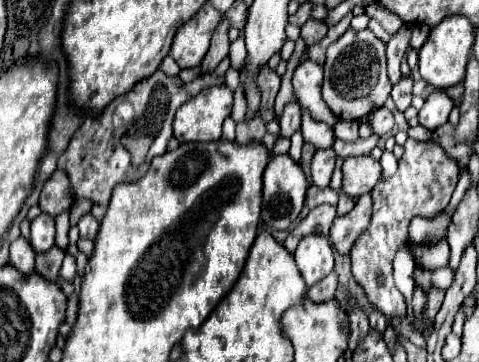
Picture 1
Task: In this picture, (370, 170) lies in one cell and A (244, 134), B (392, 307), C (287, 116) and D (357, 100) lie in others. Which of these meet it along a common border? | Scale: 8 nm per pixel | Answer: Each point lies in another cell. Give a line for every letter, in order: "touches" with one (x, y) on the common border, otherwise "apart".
A: apart
B: touches (375, 185)
C: apart
D: apart

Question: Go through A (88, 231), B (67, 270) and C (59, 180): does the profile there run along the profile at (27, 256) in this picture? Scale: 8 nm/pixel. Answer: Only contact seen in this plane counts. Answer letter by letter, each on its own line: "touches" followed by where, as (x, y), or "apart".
A: apart
B: apart
C: apart

